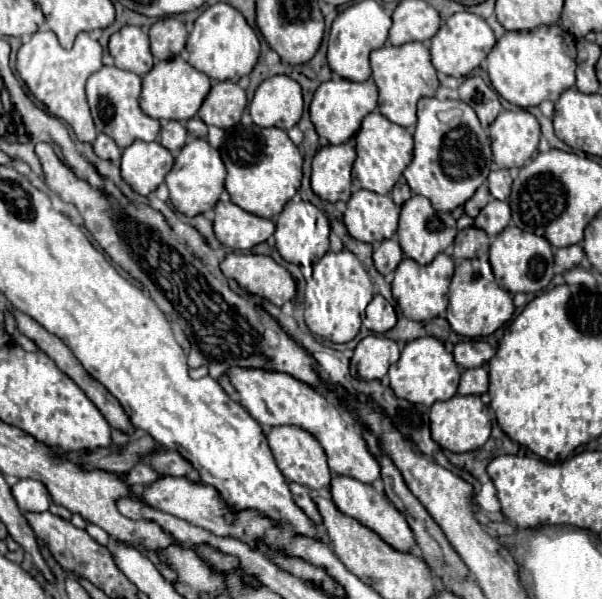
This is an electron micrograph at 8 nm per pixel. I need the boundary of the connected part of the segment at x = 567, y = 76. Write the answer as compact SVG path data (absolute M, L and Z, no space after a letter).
M543 25L535 31L507 31L487 55L487 73L503 99L527 109L541 101L557 101L563 91L575 85L575 59L575 37L559 25Z

